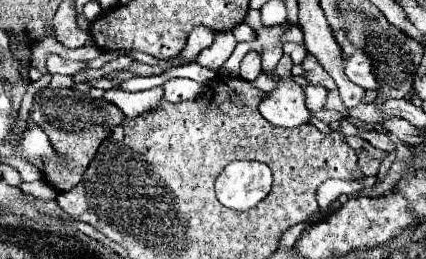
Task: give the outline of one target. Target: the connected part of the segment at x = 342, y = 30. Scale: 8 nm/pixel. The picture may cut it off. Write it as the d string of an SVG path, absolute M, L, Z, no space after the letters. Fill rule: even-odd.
M340 26L340 28L332 28L332 34L338 42L338 46L342 48L342 52L346 54L346 66L344 72L346 76L354 82L354 84L364 88L365 90L378 90L380 84L378 80L374 82L374 72L372 72L372 58L358 46L354 46L348 40L348 26Z

